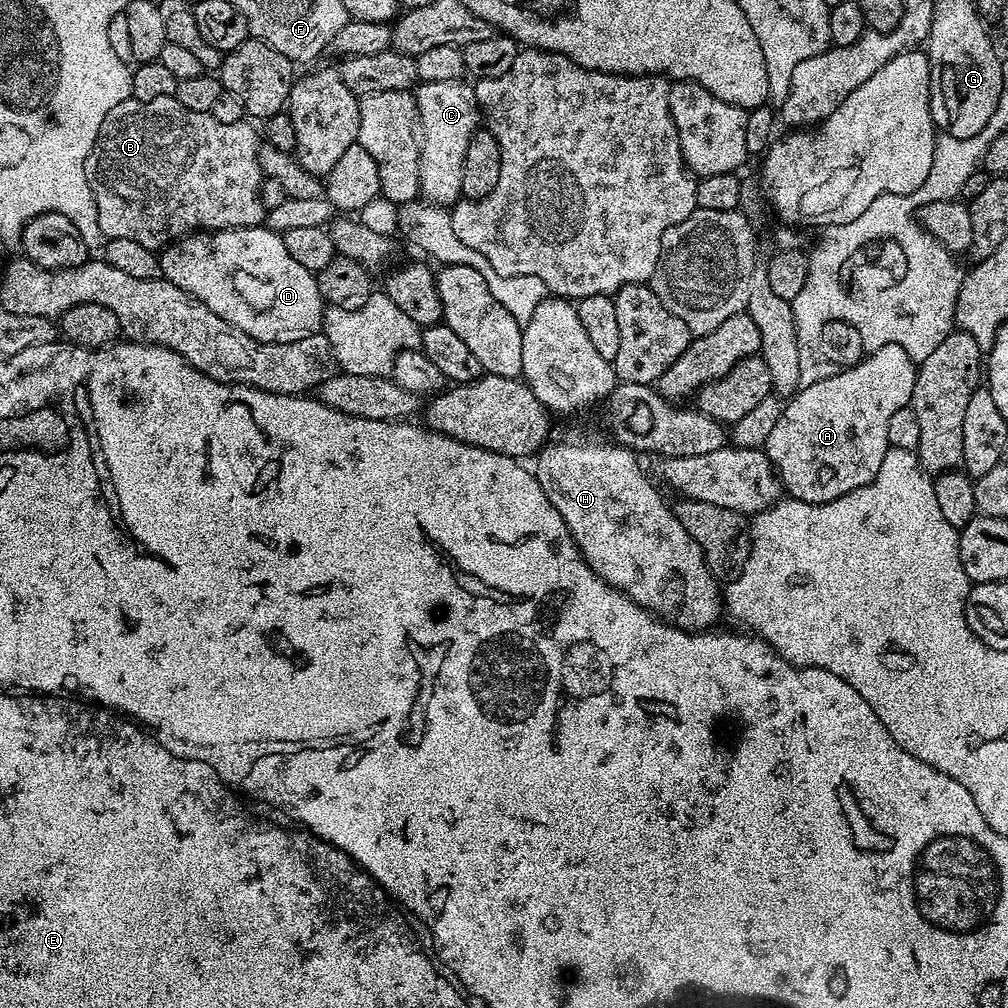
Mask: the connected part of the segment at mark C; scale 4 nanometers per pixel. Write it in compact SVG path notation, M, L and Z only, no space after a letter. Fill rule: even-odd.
M464 80L423 82L415 89L414 95L418 132L422 137L419 141L421 193L434 205L455 205L462 196L460 187L466 146L470 146L470 138L482 124L475 87Z

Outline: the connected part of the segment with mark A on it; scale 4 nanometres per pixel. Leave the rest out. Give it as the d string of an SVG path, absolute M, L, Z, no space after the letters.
M882 344L875 349L877 352L865 355L859 364L853 364L850 368L837 371L837 376L828 376L825 380L816 380L809 388L801 387L799 391L791 397L789 404L783 405L778 422L774 426L774 430L770 430L766 441L766 455L775 471L778 473L778 480L781 485L788 487L787 495L794 500L802 500L806 504L825 504L831 500L836 500L840 496L847 496L849 492L854 492L858 488L869 484L878 474L878 470L884 461L884 454L888 451L890 445L888 435L886 434L886 426L890 422L890 414L894 414L894 410L905 407L912 399L912 391L916 385L916 368L910 363L907 354L903 348L896 344Z

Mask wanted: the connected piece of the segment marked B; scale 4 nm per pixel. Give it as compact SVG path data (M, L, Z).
M131 98L122 100L114 106L114 110L110 110L110 114L106 114L106 118L98 130L98 138L94 142L88 161L84 164L84 169L92 197L96 203L98 226L102 226L102 237L109 240L130 238L141 246L160 250L173 243L177 238L183 237L185 234L195 233L197 230L257 227L265 219L266 211L259 201L260 183L262 181L262 148L260 150L260 140L256 137L255 130L248 125L248 122L223 124L207 112L191 112L174 98L169 99L167 104L168 112L163 108L165 105L160 102L149 106Z

